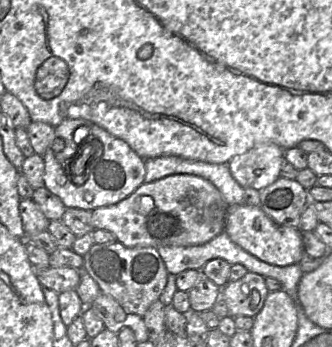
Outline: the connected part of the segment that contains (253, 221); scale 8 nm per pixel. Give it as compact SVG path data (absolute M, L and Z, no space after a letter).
M245 203L228 205L225 230L230 239L242 249L275 266L298 264L304 255L302 231L299 228L283 226L267 216L260 206Z

